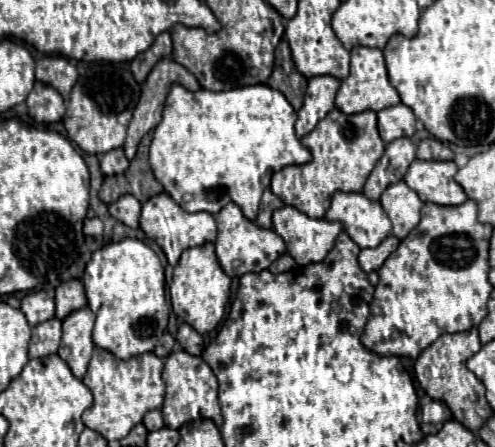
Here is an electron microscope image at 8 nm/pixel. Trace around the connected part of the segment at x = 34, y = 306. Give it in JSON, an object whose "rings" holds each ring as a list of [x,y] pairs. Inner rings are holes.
{"rings":[[[46,291],[28,293],[22,299],[22,311],[24,311],[30,327],[34,327],[34,325],[54,317],[54,299],[48,297]]]}

